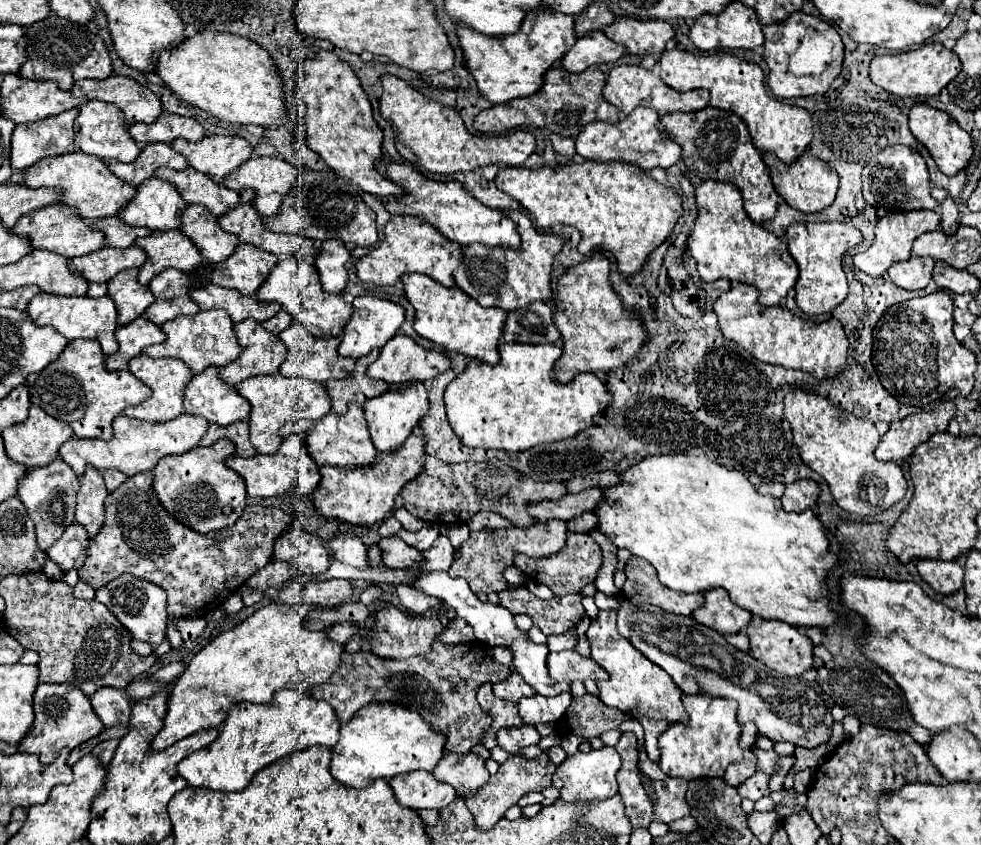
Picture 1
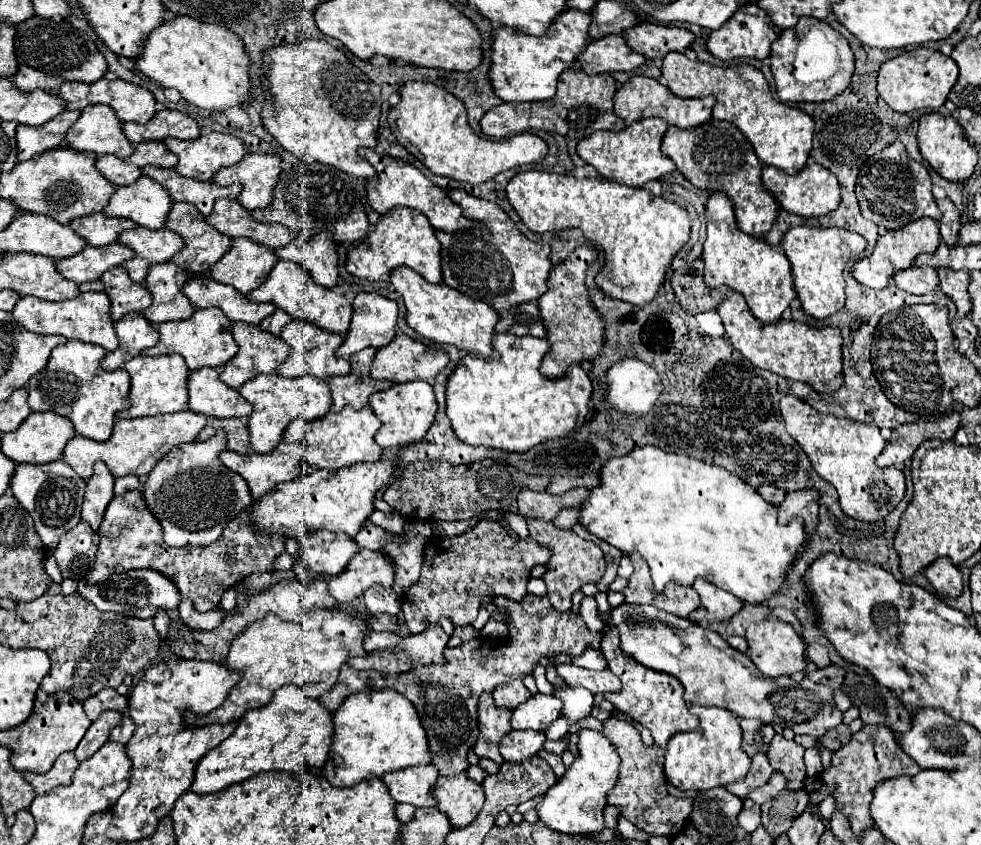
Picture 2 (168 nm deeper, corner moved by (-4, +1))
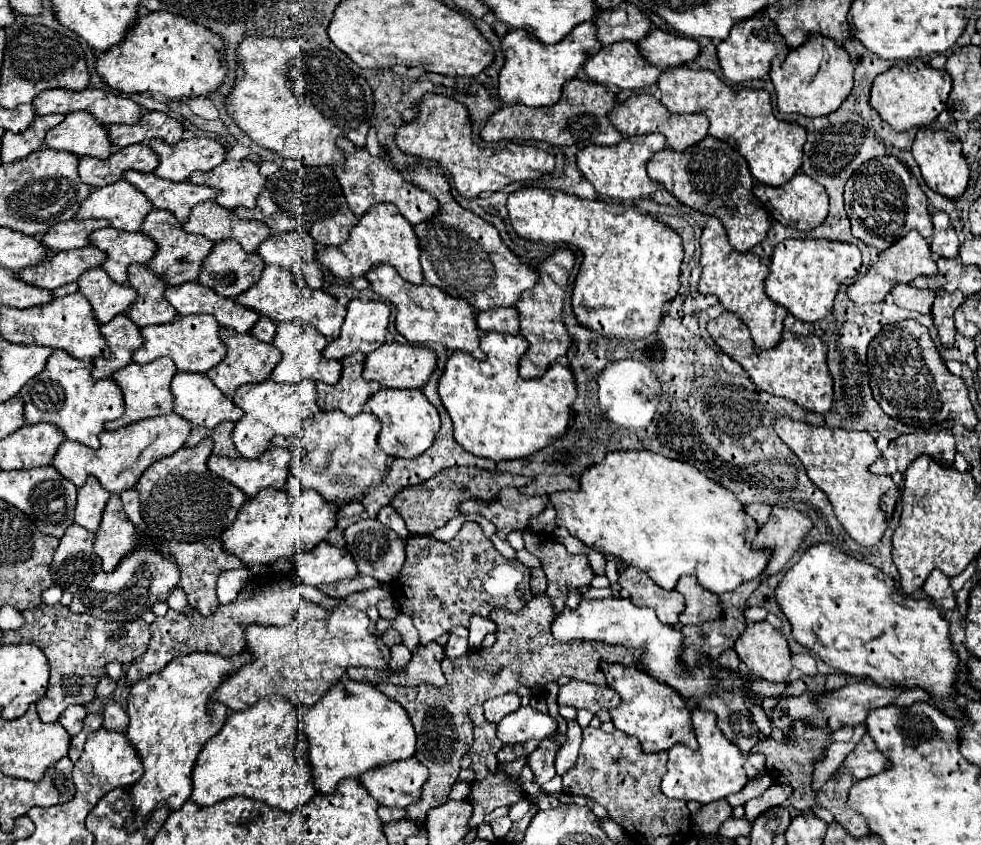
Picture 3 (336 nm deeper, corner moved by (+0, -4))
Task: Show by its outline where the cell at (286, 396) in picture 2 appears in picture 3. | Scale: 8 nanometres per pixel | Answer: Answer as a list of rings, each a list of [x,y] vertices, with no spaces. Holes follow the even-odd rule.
[[[264,380],[260,384],[244,384],[234,394],[234,404],[244,410],[244,418],[236,422],[232,432],[232,442],[242,458],[258,458],[264,450],[272,448],[274,436],[294,436],[298,424],[312,418],[320,412],[318,394],[312,380],[302,380],[298,384],[278,384],[272,380]]]

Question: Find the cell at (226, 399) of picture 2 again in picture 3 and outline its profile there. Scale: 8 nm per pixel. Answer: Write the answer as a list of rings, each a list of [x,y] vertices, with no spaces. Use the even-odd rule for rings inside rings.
[[[178,372],[170,388],[176,400],[176,414],[196,426],[214,428],[222,420],[238,422],[244,416],[242,408],[226,398],[204,374]]]

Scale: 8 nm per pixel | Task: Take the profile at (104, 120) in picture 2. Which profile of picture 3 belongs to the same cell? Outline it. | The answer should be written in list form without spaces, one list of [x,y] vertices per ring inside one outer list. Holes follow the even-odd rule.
[[[70,112],[64,122],[46,134],[44,142],[52,150],[66,150],[76,156],[106,160],[112,154],[112,142],[104,124],[88,112]]]

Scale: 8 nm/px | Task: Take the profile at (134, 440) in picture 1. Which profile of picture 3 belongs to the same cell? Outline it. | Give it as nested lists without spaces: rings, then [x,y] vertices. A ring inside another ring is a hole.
[[[168,414],[168,416],[156,416],[156,418],[146,418],[136,424],[128,424],[120,430],[104,430],[100,434],[100,448],[92,450],[80,442],[64,440],[54,456],[52,466],[70,482],[74,482],[78,488],[86,482],[88,476],[96,476],[100,484],[116,494],[126,488],[134,488],[142,472],[156,460],[174,454],[178,448],[184,446],[186,438],[192,432],[192,424],[186,422],[178,414]]]

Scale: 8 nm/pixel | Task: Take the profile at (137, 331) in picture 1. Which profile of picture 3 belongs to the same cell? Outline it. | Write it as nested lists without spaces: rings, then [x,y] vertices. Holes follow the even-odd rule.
[[[118,314],[110,322],[102,324],[100,332],[108,342],[110,354],[108,354],[108,358],[102,356],[102,358],[94,360],[92,376],[96,380],[108,378],[116,370],[120,370],[126,364],[130,364],[134,350],[142,348],[142,344],[144,344],[140,328],[130,318],[126,318],[126,314]]]

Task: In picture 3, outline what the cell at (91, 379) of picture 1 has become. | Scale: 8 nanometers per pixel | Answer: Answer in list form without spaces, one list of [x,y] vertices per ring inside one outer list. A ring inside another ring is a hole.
[[[54,350],[46,368],[34,376],[22,390],[24,418],[28,424],[52,422],[64,430],[68,440],[82,442],[90,448],[98,448],[98,434],[104,430],[104,422],[122,416],[122,390],[112,378],[92,378],[92,362],[76,360],[64,350]]]

